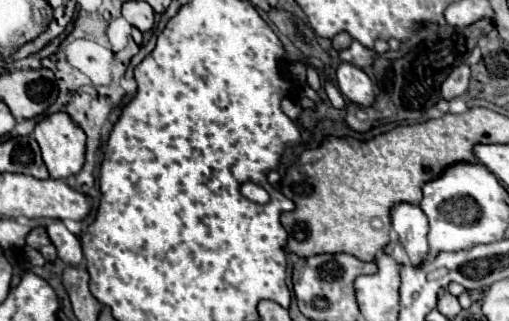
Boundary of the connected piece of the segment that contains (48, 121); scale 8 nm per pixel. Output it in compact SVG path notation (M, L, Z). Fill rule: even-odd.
M66 113L46 117L36 125L32 135L40 145L42 159L52 179L68 179L82 169L86 135Z

